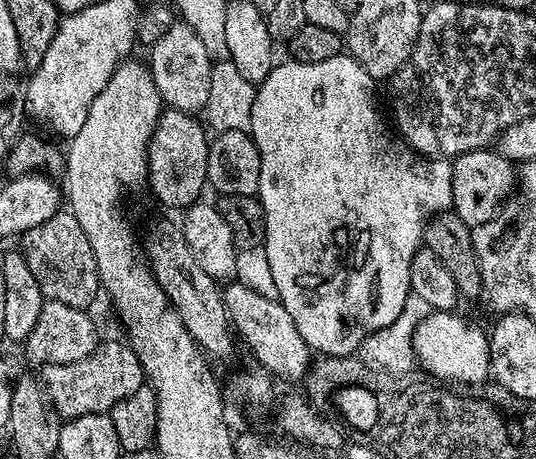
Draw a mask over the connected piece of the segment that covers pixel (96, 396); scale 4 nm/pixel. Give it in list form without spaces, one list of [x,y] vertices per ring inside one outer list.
[[[98,342],[97,348],[83,361],[67,365],[47,365],[40,368],[39,382],[45,389],[45,397],[62,420],[68,421],[84,415],[104,415],[123,397],[131,397],[135,389],[146,382],[145,370],[139,357],[133,352],[128,342]]]

